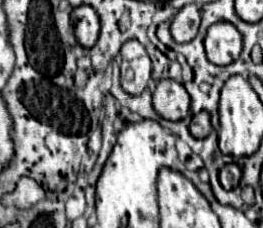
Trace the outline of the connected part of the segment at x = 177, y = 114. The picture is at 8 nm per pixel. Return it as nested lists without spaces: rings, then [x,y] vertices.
[[[159,80],[153,90],[153,108],[165,120],[183,120],[189,112],[189,94],[175,80]]]

